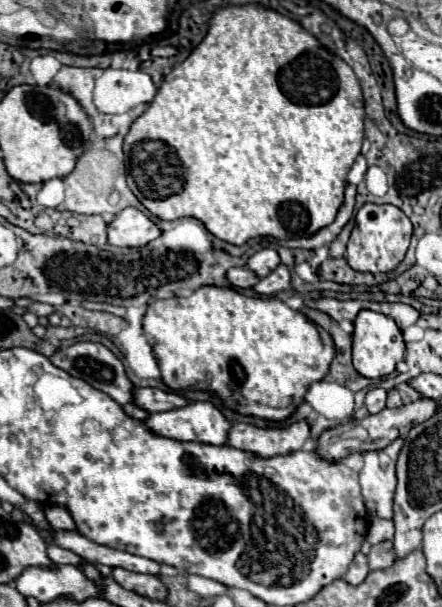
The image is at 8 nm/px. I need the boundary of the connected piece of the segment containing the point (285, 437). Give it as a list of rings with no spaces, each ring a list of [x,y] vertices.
[[[300,421],[288,429],[258,429],[246,423],[234,423],[228,431],[228,447],[254,453],[258,457],[276,457],[300,451],[310,437],[310,427]]]

